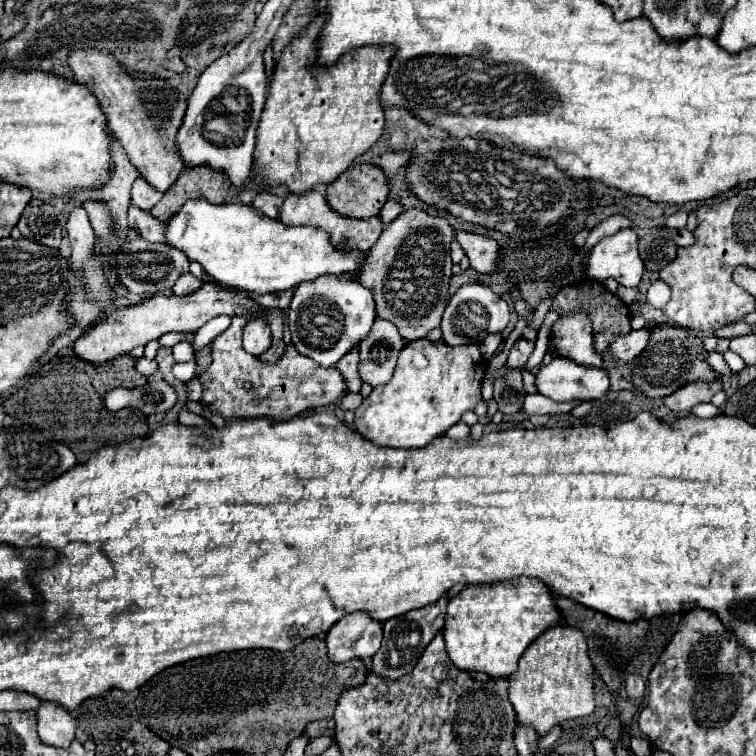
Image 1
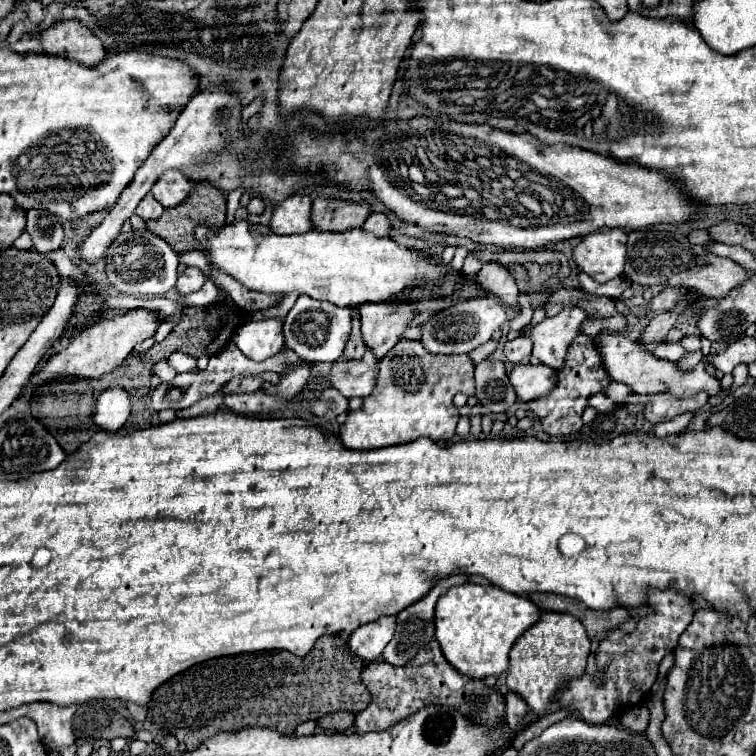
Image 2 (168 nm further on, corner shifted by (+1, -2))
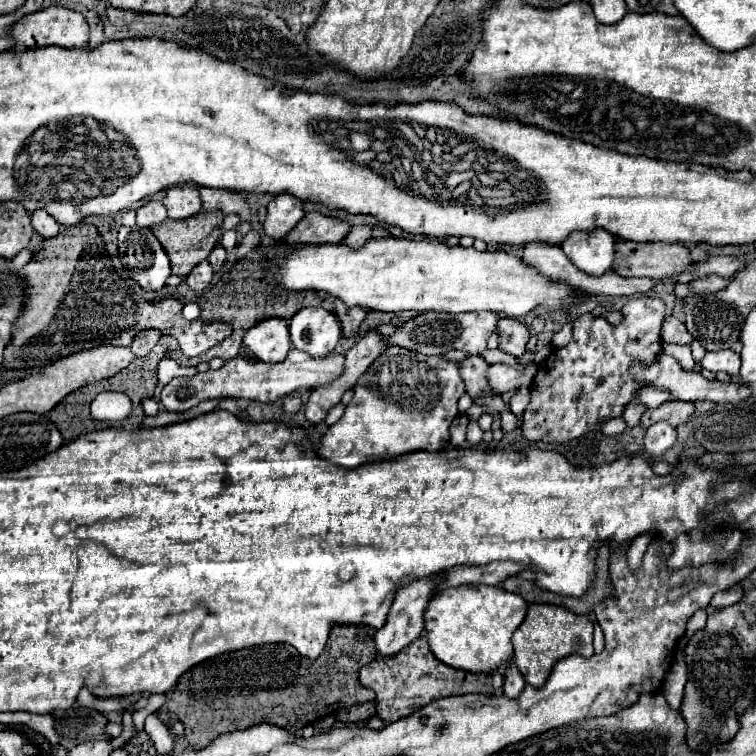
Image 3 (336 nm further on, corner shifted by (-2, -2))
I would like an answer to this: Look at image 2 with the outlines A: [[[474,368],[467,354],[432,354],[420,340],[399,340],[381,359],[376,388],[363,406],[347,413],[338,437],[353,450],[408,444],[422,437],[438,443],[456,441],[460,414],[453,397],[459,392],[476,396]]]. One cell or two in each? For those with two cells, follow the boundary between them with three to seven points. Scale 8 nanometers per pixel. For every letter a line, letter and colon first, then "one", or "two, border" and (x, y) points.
A: one

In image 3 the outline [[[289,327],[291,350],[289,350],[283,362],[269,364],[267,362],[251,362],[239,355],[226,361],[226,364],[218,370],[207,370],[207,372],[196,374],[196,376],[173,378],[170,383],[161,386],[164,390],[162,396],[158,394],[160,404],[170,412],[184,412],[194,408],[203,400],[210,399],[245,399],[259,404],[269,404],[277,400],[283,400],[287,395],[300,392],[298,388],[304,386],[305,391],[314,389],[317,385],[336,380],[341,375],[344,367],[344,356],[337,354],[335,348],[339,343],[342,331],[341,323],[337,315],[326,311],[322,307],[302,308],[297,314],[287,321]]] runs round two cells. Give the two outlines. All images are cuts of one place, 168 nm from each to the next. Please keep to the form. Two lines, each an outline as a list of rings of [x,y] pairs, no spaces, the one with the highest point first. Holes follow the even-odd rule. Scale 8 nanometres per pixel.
[[[322,307],[302,308],[287,324],[291,347],[316,357],[335,352],[343,331],[337,315]]]
[[[293,347],[283,362],[274,364],[263,361],[251,362],[238,355],[227,360],[218,370],[211,369],[196,376],[173,378],[170,383],[161,386],[164,394],[162,396],[158,394],[158,400],[165,410],[170,412],[184,412],[196,407],[203,400],[210,399],[245,399],[259,404],[269,404],[300,392],[298,388],[302,386],[308,391],[317,385],[336,380],[341,375],[344,361],[344,356],[336,352],[316,357]]]

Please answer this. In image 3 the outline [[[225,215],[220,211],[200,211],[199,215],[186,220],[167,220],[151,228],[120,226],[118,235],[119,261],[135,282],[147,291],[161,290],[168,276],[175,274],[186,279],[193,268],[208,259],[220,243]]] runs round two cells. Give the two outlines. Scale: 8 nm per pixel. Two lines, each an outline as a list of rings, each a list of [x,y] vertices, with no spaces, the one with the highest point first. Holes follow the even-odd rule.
[[[200,211],[199,215],[192,216],[192,219],[171,219],[151,226],[152,233],[168,254],[171,274],[186,279],[197,264],[210,257],[210,253],[216,247],[216,244],[220,243],[224,217],[225,215],[220,211]]]
[[[120,226],[119,261],[135,282],[147,291],[161,290],[171,275],[170,259],[151,228]]]

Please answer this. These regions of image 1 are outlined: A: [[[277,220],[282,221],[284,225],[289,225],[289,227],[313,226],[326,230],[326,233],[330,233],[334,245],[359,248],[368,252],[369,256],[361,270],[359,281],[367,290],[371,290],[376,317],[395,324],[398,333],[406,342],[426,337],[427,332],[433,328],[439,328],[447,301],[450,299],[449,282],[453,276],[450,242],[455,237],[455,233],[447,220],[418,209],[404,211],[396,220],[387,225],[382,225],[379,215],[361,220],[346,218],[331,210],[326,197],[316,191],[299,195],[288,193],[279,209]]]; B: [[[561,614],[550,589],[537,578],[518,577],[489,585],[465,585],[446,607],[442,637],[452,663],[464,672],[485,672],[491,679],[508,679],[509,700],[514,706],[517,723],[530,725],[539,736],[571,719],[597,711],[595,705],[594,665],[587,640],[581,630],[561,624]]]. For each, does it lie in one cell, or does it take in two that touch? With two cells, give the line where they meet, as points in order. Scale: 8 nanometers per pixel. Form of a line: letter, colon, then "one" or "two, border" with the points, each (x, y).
A: two, border (385, 225), (371, 248), (367, 251)
B: two, border (560, 624), (545, 630), (519, 656), (516, 668), (508, 678)

